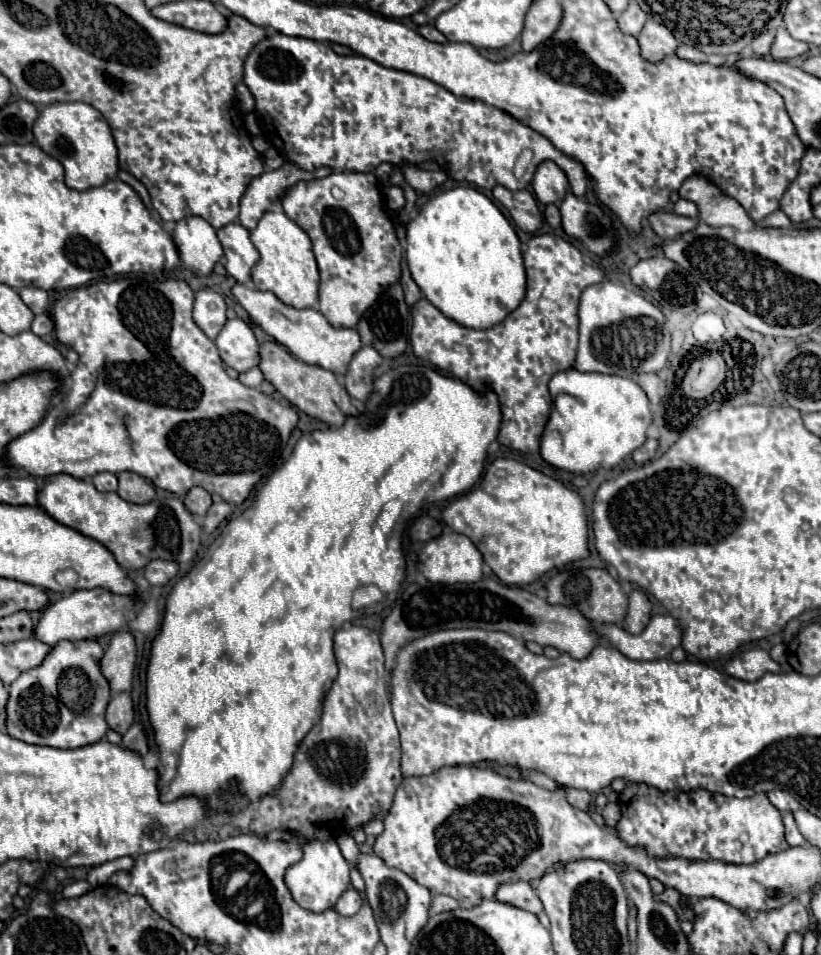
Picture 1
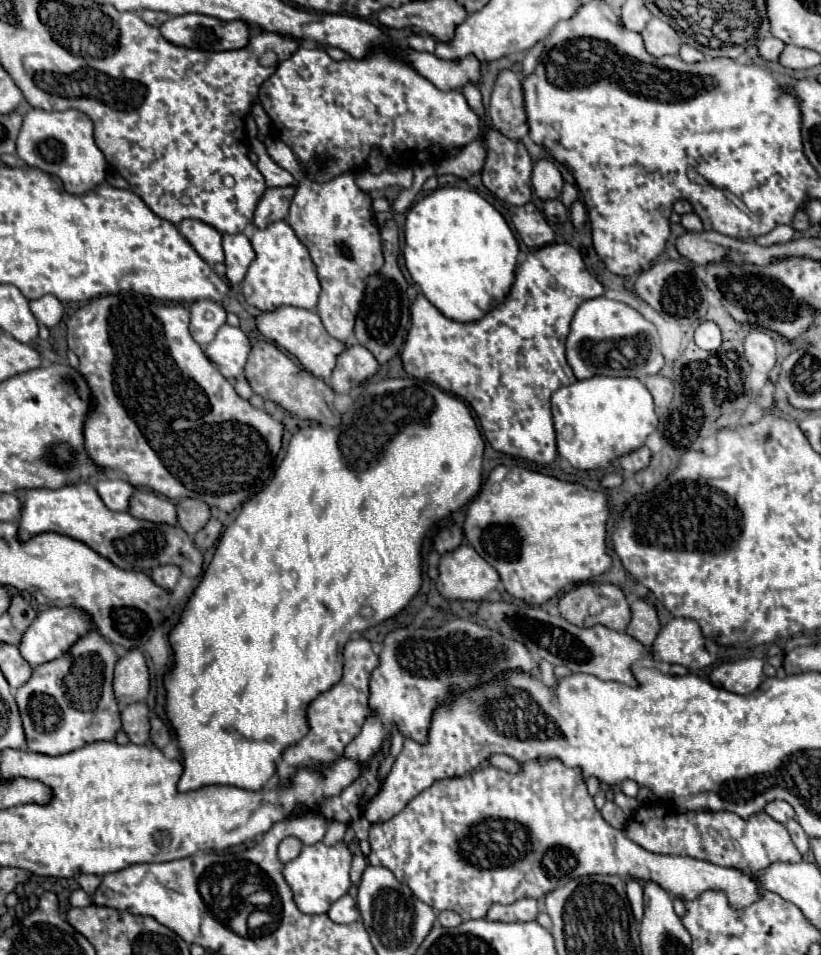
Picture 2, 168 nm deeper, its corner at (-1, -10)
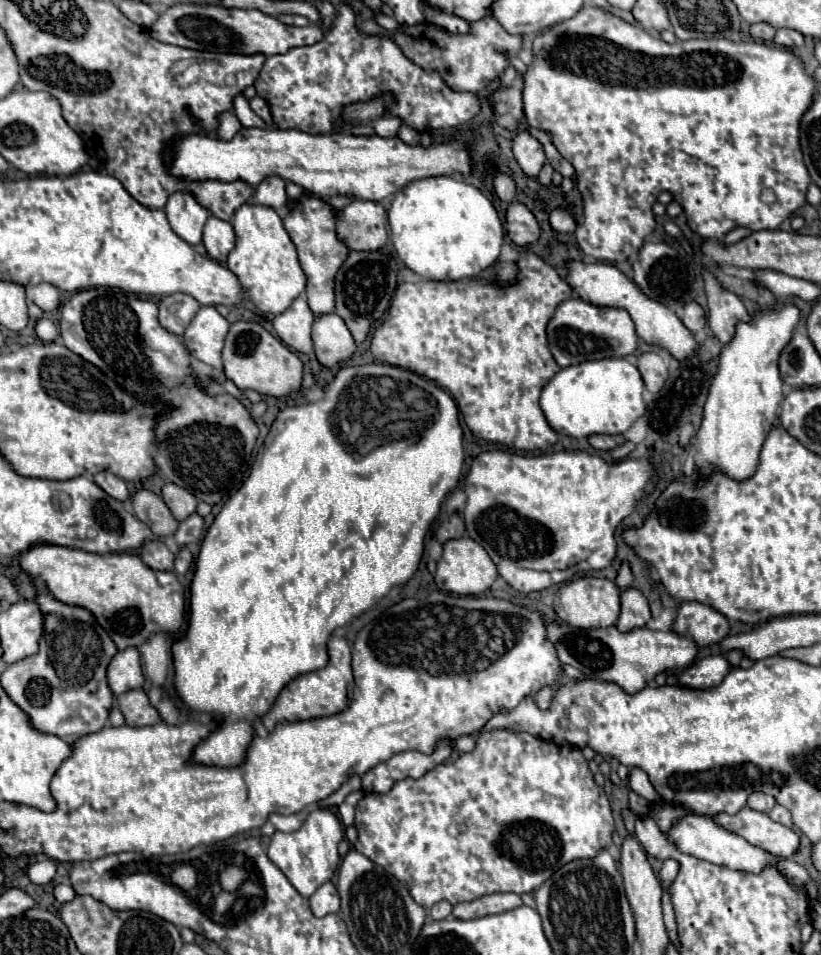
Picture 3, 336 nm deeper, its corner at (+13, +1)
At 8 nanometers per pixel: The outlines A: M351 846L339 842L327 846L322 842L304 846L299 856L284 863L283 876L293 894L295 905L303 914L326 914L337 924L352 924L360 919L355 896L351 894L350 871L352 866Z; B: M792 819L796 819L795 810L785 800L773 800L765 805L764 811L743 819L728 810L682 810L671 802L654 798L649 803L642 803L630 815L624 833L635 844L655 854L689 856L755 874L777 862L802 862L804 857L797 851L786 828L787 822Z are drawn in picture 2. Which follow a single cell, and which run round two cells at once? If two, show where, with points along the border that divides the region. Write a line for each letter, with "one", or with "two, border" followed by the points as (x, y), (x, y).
A: two, border (350, 892), (348, 891), (341, 895), (328, 908), (327, 912)
B: two, border (763, 811), (766, 811), (774, 819), (785, 825)

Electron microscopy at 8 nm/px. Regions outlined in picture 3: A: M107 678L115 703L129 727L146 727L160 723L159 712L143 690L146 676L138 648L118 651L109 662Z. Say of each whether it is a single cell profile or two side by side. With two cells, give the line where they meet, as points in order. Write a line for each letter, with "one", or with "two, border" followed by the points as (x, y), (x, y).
A: two, border (141, 688), (131, 689), (120, 694), (115, 699)

